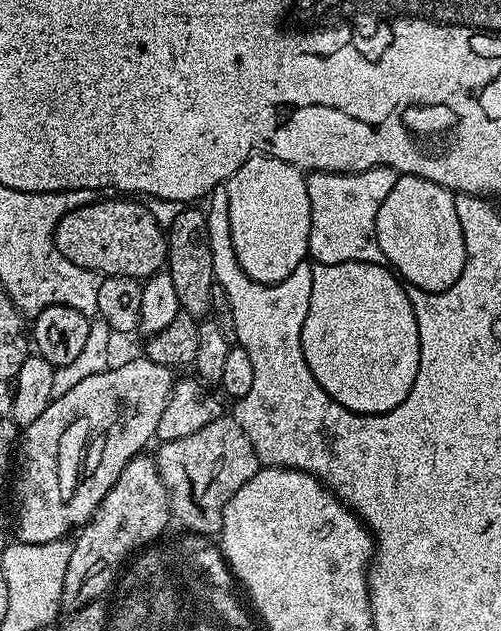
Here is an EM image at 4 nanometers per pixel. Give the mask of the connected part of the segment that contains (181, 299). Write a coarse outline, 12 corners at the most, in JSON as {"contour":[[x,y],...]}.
{"contour":[[203,207],[167,225],[166,271],[183,311],[212,312],[212,239]]}

